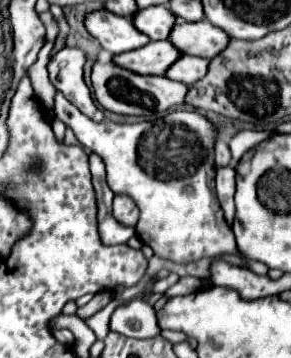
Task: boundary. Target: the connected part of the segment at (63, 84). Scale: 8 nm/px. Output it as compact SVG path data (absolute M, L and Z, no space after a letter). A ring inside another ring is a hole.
M63 47L49 59L49 79L87 117L103 121L103 111L95 105L91 91L83 91L83 63L85 55L81 49Z

